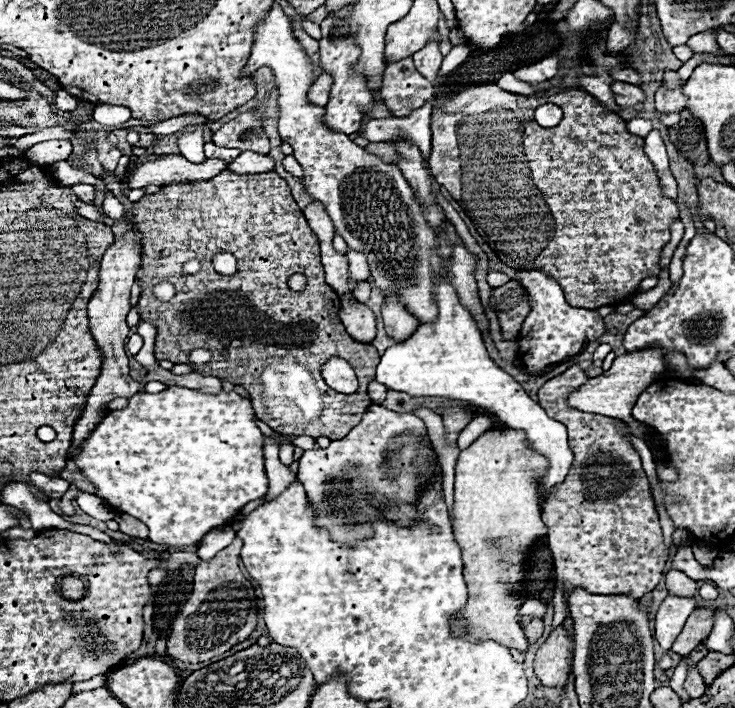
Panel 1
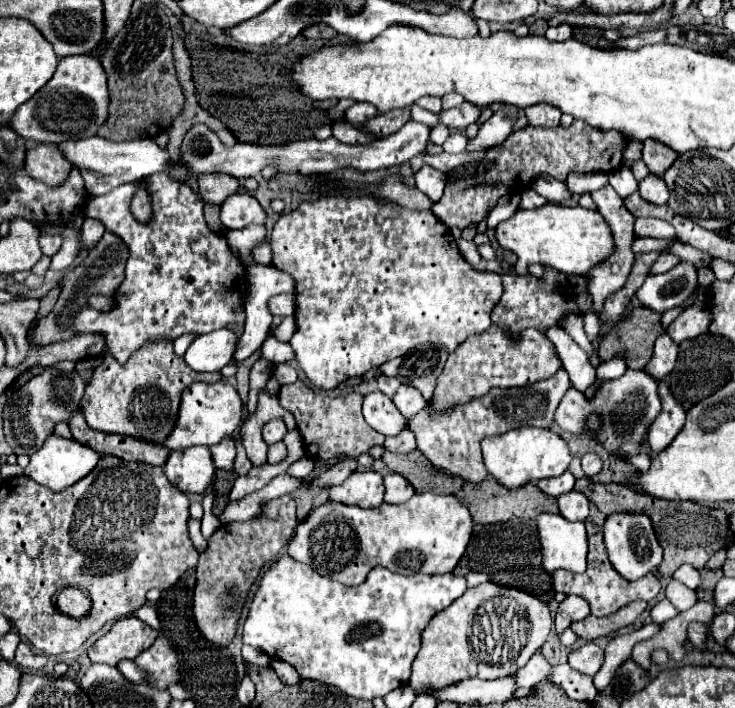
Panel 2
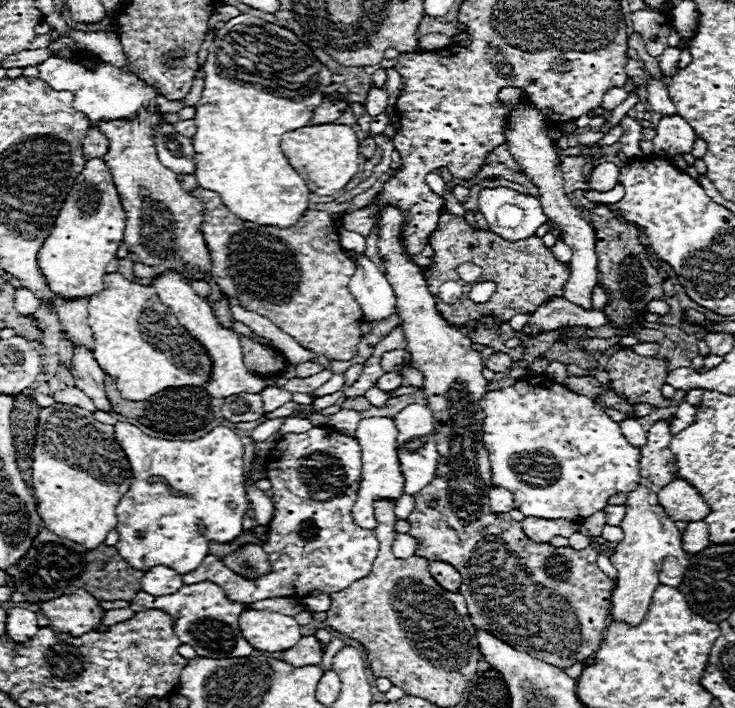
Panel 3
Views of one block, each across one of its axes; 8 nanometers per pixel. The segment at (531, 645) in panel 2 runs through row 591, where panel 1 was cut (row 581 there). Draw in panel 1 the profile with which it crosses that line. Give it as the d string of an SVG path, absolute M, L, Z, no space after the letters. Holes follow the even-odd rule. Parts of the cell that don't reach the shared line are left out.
M488 430L484 432L478 440L474 440L466 450L460 452L458 456L458 462L456 462L456 482L454 482L454 536L462 548L462 560L464 560L464 580L468 584L468 604L462 612L462 622L460 624L468 624L472 628L470 636L472 640L484 640L484 636L488 636L490 640L496 640L508 648L516 648L520 652L526 652L528 648L528 640L520 628L520 616L518 616L518 610L524 602L524 598L520 598L522 594L522 580L524 580L524 568L526 568L526 558L528 558L528 552L530 548L542 540L546 536L546 526L544 522L540 520L540 494L538 494L538 478L540 474L544 474L544 468L548 468L548 460L544 460L544 456L532 452L528 448L528 444L524 442L524 432L508 432L508 430Z

